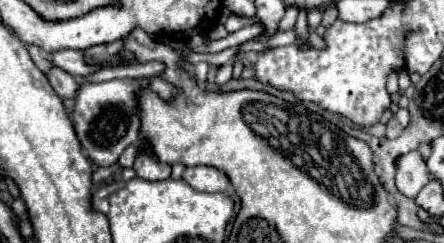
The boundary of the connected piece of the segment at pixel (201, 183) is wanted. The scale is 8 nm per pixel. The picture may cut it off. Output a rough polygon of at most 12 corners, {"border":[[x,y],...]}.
{"border":[[191,166],[183,180],[199,192],[225,192],[229,178],[211,166]]}

